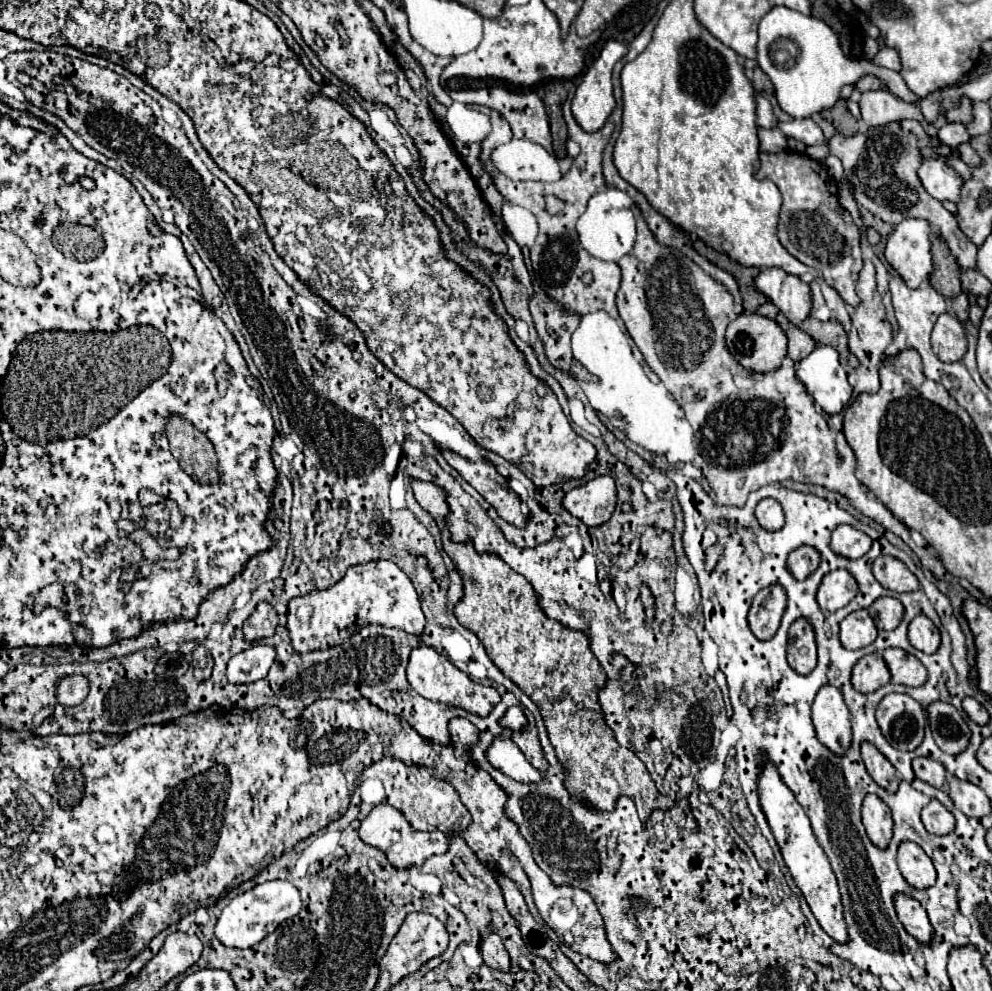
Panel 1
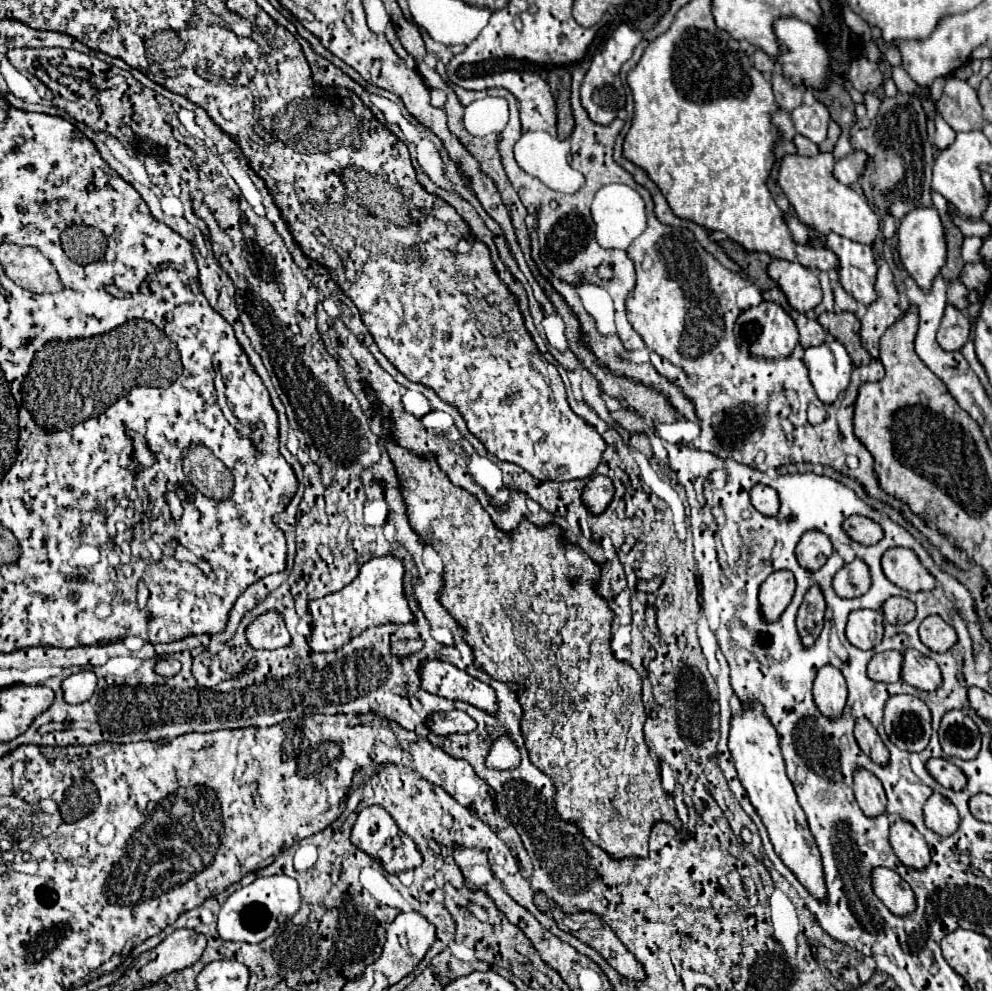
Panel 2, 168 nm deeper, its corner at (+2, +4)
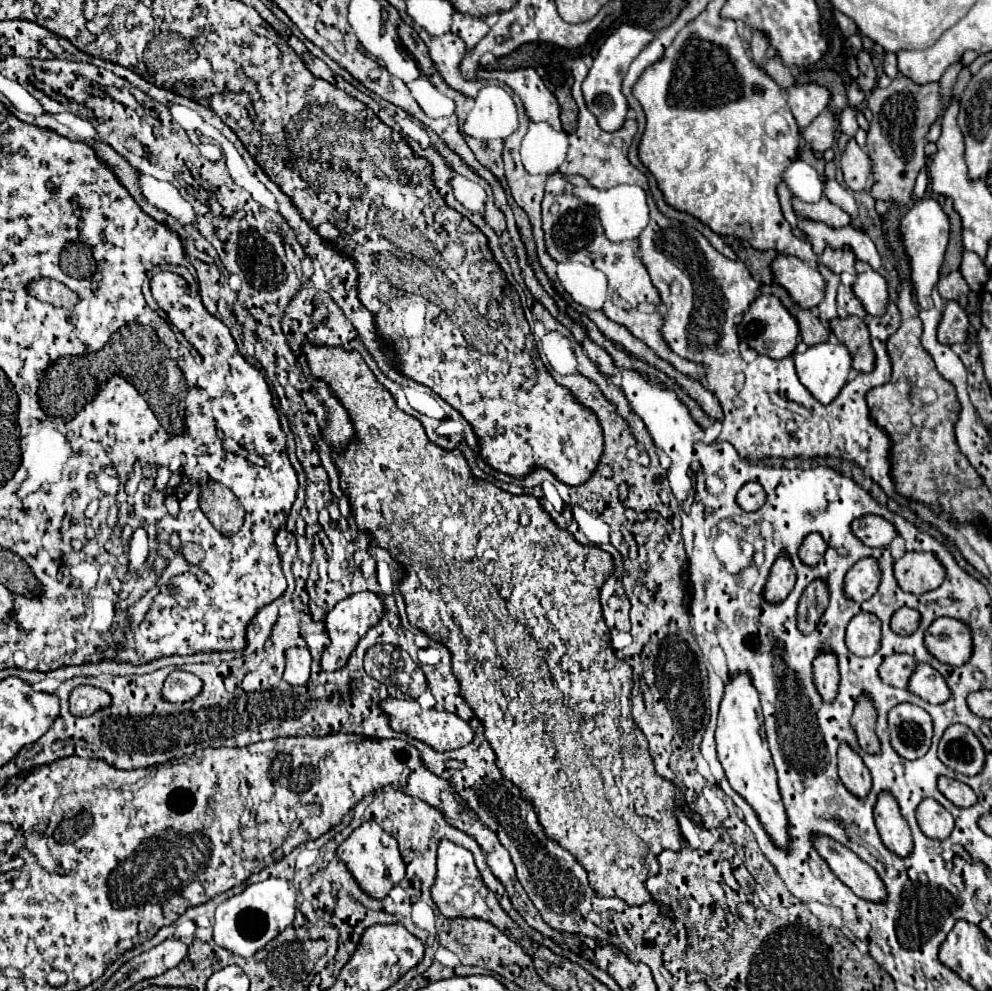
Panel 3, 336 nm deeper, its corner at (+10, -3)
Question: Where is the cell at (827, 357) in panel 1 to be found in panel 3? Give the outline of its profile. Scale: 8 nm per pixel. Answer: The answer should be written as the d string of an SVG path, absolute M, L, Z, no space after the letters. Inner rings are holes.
M826 341L808 347L806 353L794 353L800 383L822 403L828 405L848 381L852 355L840 341Z

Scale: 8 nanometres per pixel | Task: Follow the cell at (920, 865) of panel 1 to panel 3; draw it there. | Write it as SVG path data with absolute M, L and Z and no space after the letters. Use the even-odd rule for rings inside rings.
M882 791L878 795L876 807L874 807L874 819L876 819L878 833L882 837L882 843L902 857L910 855L912 833L906 819L900 815L900 807L896 799L892 799L890 791Z

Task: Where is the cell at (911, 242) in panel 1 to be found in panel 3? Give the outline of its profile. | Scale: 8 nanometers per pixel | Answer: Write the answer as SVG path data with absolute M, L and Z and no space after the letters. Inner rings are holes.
M924 197L924 199L916 201L914 207L902 219L902 239L906 245L906 253L910 257L912 283L914 283L916 299L918 299L918 305L922 309L924 309L924 305L934 305L930 295L932 295L932 289L940 277L940 265L944 261L944 251L948 245L948 233L950 233L948 215L944 213L938 199L934 199L934 197Z

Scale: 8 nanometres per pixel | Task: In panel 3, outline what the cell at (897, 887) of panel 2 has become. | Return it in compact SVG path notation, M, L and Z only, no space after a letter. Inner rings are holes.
M812 835L812 845L818 855L828 863L832 873L848 885L858 897L868 901L882 901L886 897L886 889L876 871L864 863L856 853L848 851L842 843L828 839L826 835Z

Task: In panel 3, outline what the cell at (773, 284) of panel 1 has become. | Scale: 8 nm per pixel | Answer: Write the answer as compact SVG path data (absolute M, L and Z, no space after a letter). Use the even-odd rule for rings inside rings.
M778 255L772 261L772 271L800 307L814 309L824 299L826 281L814 265L808 265L794 255Z

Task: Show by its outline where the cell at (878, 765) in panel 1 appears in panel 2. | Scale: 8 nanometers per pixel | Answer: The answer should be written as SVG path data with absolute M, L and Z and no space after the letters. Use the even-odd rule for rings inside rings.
M858 718L856 720L854 738L856 738L860 750L866 756L870 756L876 764L880 764L880 766L888 764L888 748L884 746L884 742L880 740L878 732L874 730L874 726L866 718Z

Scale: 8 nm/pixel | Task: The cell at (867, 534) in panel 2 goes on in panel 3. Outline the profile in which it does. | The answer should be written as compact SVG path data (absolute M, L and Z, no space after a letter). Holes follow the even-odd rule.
M864 515L852 523L854 535L868 547L886 547L898 537L896 527L880 515Z

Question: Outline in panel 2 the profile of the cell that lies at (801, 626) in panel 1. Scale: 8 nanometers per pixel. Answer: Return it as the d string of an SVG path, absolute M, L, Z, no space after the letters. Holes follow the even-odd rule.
M810 586L810 590L804 596L804 602L798 610L796 616L796 628L800 634L800 640L806 648L814 644L818 638L822 624L824 624L824 612L826 612L826 602L818 586Z

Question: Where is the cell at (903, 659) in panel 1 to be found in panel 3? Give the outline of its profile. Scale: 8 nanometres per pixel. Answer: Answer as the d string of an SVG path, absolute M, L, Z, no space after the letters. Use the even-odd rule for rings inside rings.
M918 663L916 671L910 677L908 691L922 697L928 703L944 703L950 699L950 689L944 681L944 677L932 669L928 663Z

